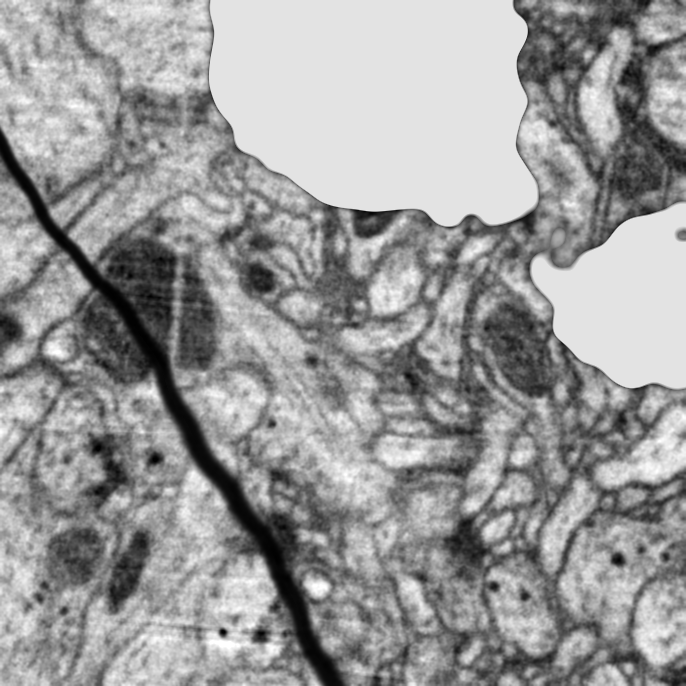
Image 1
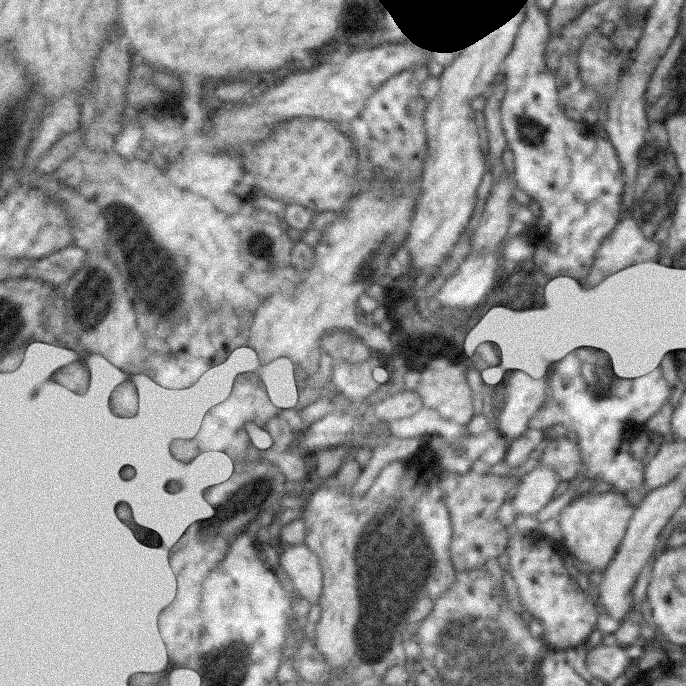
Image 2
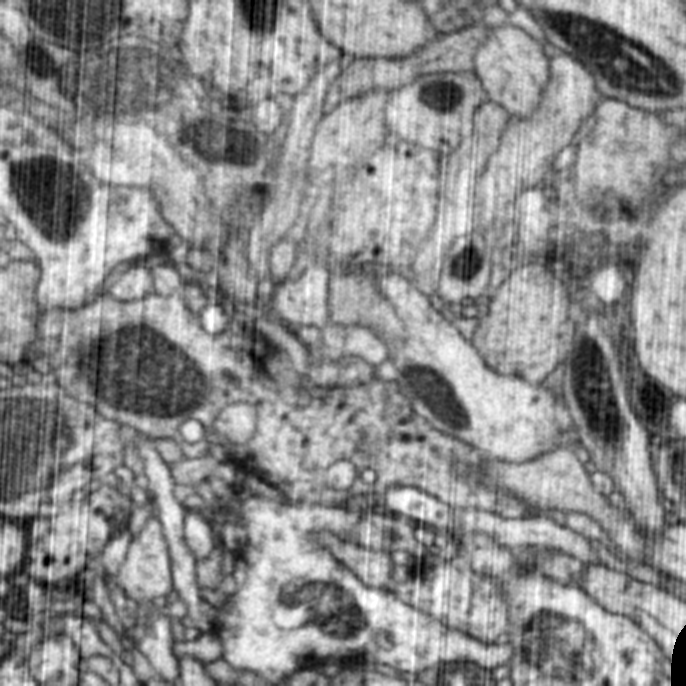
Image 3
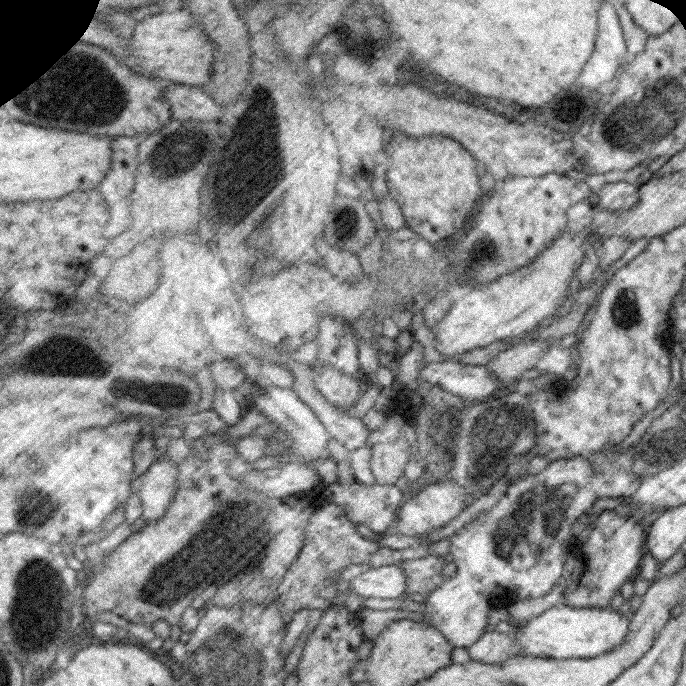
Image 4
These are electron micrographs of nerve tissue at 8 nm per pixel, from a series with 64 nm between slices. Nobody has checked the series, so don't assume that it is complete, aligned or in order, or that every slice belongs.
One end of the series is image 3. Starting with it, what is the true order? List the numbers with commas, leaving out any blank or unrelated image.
3, 2, 4, 1

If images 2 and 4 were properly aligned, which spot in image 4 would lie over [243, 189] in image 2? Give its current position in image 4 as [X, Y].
[371, 161]

